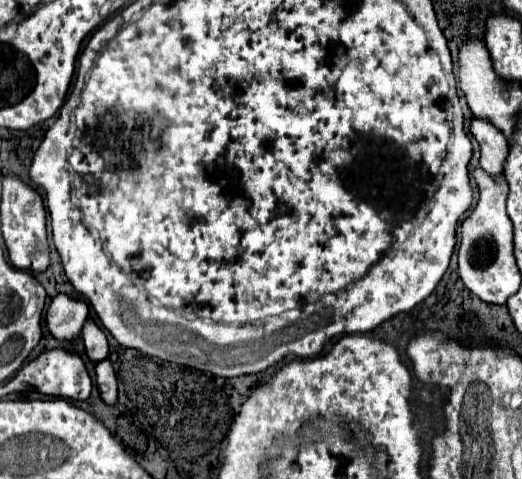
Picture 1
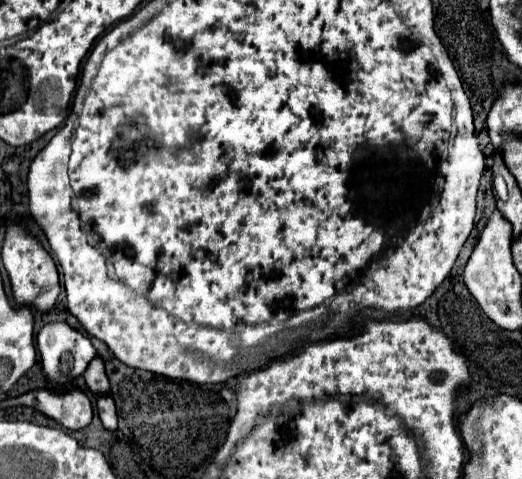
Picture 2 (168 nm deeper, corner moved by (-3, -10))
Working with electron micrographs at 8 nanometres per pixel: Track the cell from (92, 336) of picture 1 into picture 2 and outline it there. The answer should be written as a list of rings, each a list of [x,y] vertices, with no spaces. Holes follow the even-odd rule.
[[[100,356],[92,358],[92,364],[88,364],[86,372],[84,372],[86,384],[94,394],[106,394],[110,392],[110,384],[108,384],[108,376],[106,376],[106,368],[104,368],[104,360]]]

